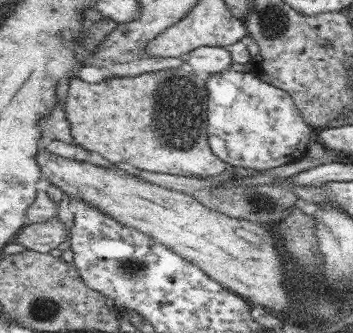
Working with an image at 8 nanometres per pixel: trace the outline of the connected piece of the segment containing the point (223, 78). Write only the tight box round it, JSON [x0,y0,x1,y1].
[205,69,313,170]

